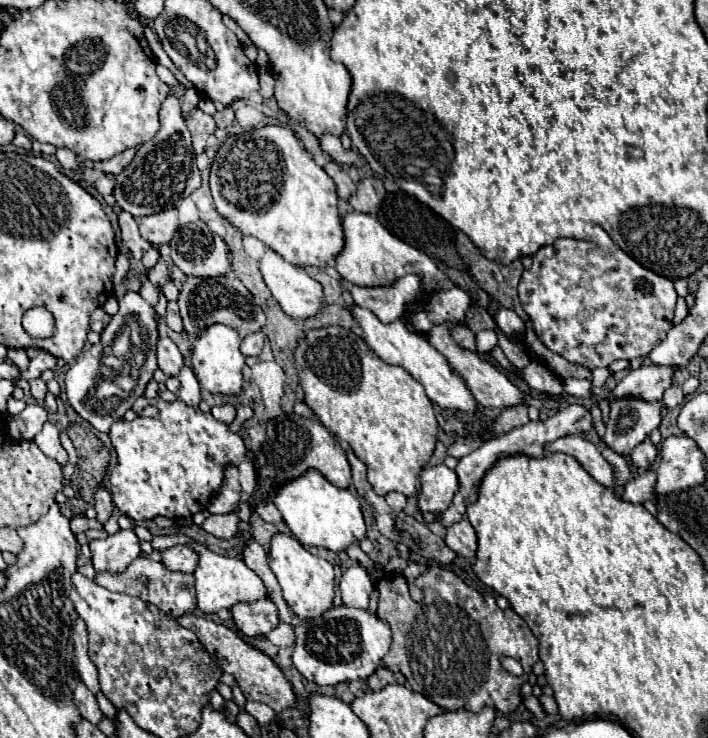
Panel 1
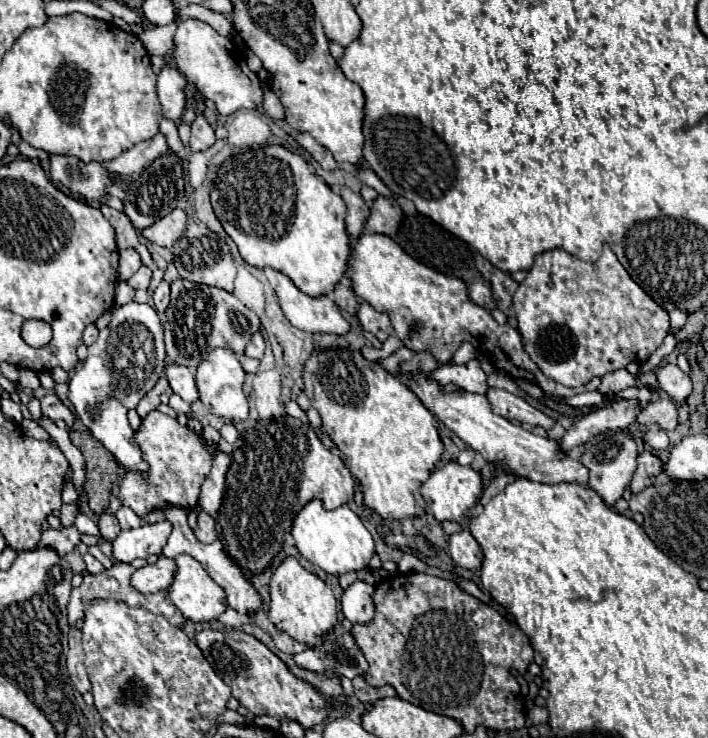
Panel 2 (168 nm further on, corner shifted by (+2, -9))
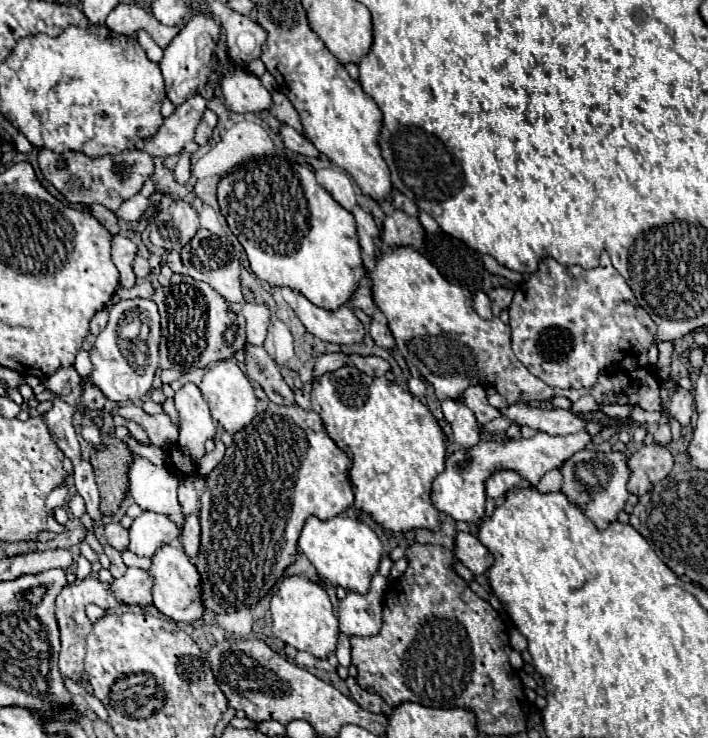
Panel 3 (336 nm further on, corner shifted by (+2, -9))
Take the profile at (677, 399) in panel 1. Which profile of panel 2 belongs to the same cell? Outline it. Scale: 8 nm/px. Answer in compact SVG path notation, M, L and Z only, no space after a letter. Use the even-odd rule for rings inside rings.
M662 398L658 402L648 402L646 408L638 414L638 422L642 426L660 426L662 430L674 430L678 424L678 406L670 398Z

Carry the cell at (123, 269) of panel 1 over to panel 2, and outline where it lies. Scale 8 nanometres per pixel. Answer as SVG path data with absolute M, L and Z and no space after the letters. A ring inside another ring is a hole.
M140 266L140 270L136 274L132 274L126 284L132 286L134 290L148 290L148 284L150 284L150 278L152 278L153 272L148 266Z

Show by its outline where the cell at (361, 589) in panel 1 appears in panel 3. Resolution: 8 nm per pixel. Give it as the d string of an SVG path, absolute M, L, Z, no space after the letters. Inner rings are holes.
M382 574L372 578L372 588L366 596L348 592L338 604L340 632L346 636L376 636L382 626L382 592L388 582Z

